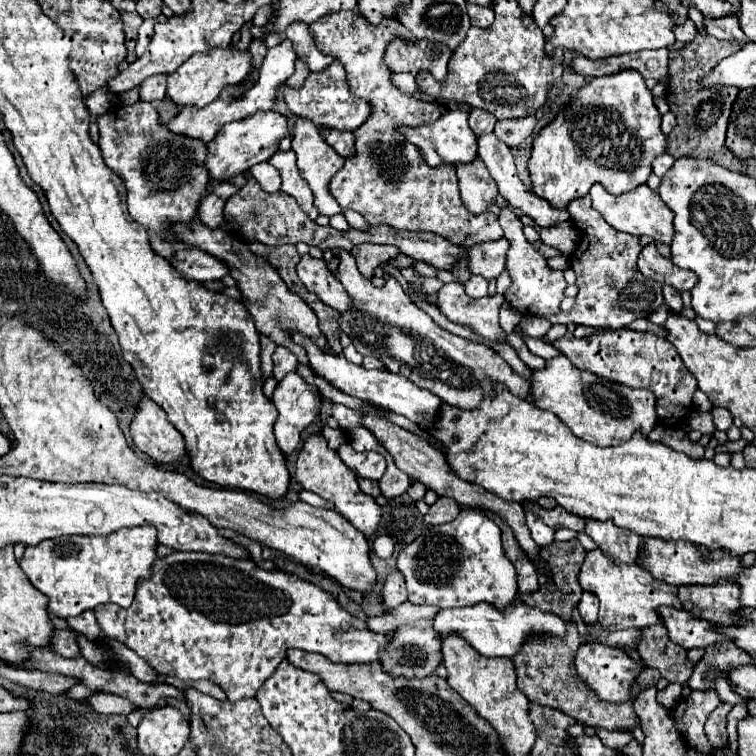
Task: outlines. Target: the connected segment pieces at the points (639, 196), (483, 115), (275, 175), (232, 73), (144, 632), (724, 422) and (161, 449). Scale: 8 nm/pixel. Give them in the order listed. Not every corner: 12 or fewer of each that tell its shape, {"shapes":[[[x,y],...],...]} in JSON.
{"shapes":[[[647,186],[613,196],[593,208],[619,232],[671,244],[673,212]],[[473,108],[469,126],[475,134],[493,132],[497,118]],[[269,162],[253,166],[251,176],[265,192],[277,192],[281,176]],[[247,50],[197,52],[167,76],[165,98],[205,108],[251,70]],[[173,552],[97,622],[159,674],[255,698],[289,648],[377,662],[319,586]],[[713,408],[713,424],[727,432],[733,416],[725,408]],[[143,396],[131,420],[135,446],[159,464],[185,456],[163,408]]]}

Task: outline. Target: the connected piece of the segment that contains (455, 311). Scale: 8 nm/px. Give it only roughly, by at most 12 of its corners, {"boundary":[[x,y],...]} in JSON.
{"boundary":[[461,284],[439,290],[439,308],[455,324],[493,342],[503,296],[473,300]]}

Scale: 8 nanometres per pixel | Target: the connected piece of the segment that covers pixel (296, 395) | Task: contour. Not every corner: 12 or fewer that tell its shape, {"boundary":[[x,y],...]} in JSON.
{"boundary":[[291,372],[271,400],[277,446],[289,456],[319,416],[315,386]]}

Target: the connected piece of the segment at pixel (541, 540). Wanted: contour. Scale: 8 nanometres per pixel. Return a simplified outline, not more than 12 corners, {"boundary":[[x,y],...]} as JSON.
{"boundary":[[529,508],[525,520],[537,546],[549,546],[553,532]]}

